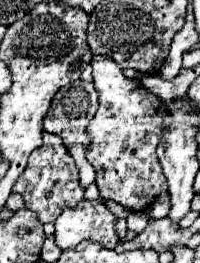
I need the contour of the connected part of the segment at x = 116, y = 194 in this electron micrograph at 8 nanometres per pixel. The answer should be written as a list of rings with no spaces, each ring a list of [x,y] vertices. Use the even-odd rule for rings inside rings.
[[[95,55],[91,67],[93,83],[99,93],[99,109],[87,127],[91,139],[87,159],[95,167],[99,193],[103,199],[117,201],[133,211],[149,209],[155,197],[167,191],[167,181],[155,153],[163,137],[163,113],[167,113],[167,105],[143,89],[139,81],[127,79],[113,59]]]

